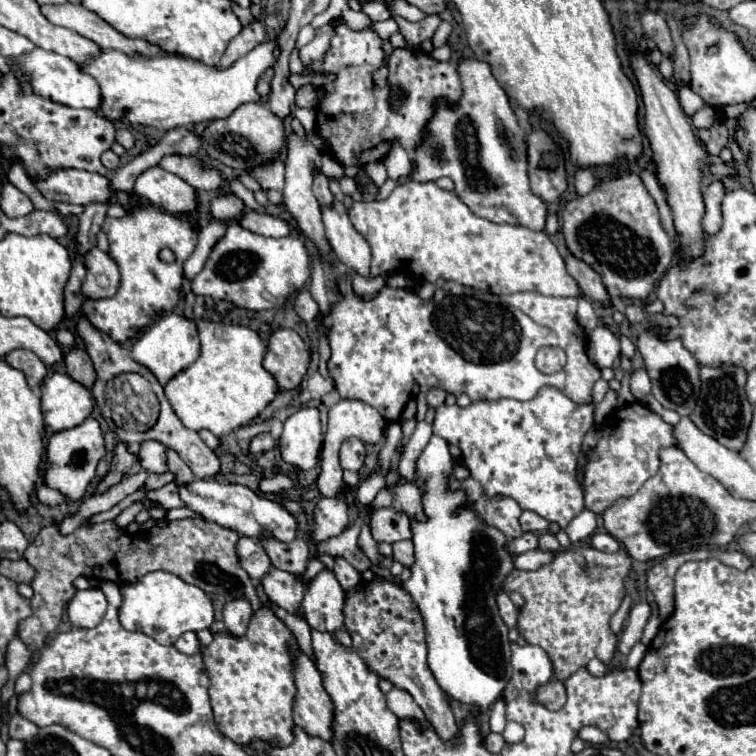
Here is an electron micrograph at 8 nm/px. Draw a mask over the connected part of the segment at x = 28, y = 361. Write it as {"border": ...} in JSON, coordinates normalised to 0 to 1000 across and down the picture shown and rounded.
{"border":[[[17,463],[7,471],[7,479],[22,489],[28,489],[36,500],[36,508],[49,519],[57,500],[62,497],[62,484],[44,468],[41,463]]]}

